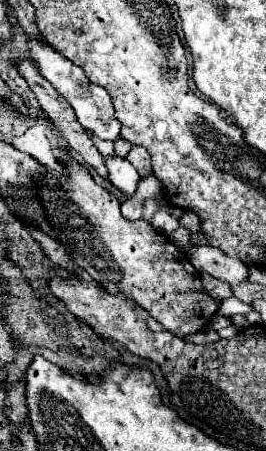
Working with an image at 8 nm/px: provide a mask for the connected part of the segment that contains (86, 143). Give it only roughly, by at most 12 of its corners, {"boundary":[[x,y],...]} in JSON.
{"boundary":[[16,60],[40,108],[88,166],[106,178],[102,154],[72,106],[30,60]]}

